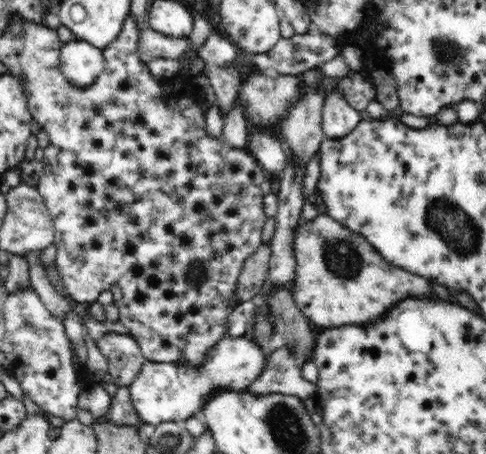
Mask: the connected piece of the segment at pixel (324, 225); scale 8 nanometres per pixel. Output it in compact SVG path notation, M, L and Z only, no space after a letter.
M326 212L311 221L301 219L298 222L293 236L293 256L296 261L295 277L290 286L293 299L306 318L325 328L373 323L381 319L400 299L436 295L428 279L388 263L364 235L338 223Z

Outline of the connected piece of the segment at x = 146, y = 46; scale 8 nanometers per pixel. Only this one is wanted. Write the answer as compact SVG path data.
M141 30L138 56L144 63L158 57L180 59L188 53L193 46L193 41L188 38L171 38L160 32L152 30Z

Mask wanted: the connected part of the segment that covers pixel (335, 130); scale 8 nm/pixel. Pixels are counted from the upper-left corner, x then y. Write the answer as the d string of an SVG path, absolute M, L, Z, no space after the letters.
M330 91L322 110L322 130L325 138L337 139L351 133L364 118L346 101L342 91Z

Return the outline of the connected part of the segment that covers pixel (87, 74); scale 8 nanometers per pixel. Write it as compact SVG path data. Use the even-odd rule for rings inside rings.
M82 40L64 43L59 53L62 74L75 87L89 87L104 70L103 50Z

